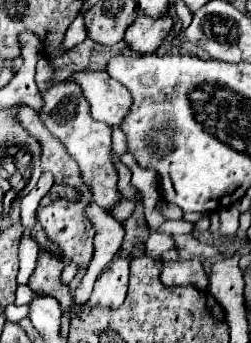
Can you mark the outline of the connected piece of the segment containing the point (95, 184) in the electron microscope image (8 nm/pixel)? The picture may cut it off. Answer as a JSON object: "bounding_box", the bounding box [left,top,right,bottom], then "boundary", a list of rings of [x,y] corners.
{"bounding_box":[37,81,119,209],"boundary":[[[57,81],[51,83],[47,91],[41,91],[43,107],[37,111],[41,123],[51,131],[53,137],[61,141],[61,145],[67,149],[69,157],[77,161],[81,179],[91,191],[91,201],[95,201],[99,207],[109,209],[113,203],[119,201],[117,193],[117,171],[109,159],[111,151],[111,127],[105,123],[97,123],[89,117],[89,105],[81,95],[81,89],[75,87],[69,81]]]}

